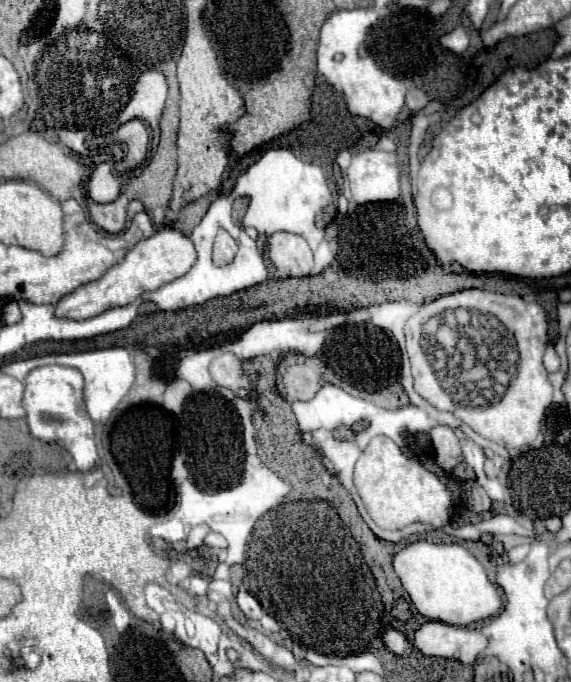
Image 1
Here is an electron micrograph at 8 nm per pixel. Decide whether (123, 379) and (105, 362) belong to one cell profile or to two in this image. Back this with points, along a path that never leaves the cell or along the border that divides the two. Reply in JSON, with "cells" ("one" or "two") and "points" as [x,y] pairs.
{"cells":"one","points":[[115,369]]}

